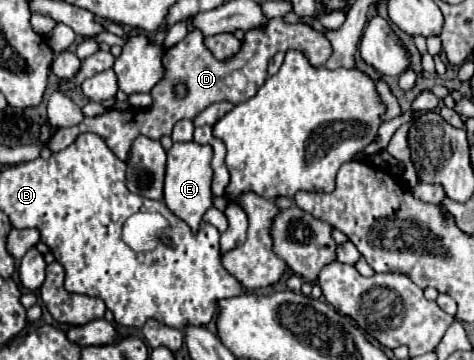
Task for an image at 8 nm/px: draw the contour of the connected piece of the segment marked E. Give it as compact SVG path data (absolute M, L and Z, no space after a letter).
M188 141L188 143L174 143L166 153L168 153L168 163L166 163L164 201L178 219L188 223L190 229L196 231L200 227L202 215L206 213L206 209L212 207L212 191L210 191L212 147L200 145L196 141Z

